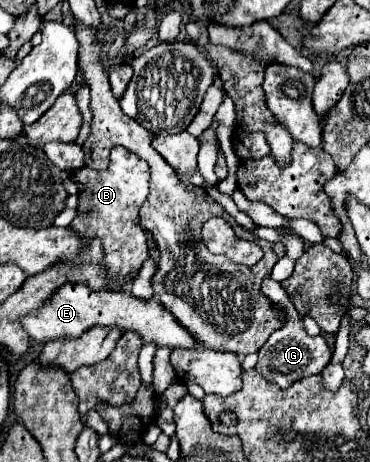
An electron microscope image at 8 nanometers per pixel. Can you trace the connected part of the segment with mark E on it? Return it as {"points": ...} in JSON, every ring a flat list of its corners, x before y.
{"points":[[68,282,64,284,40,310,28,314,24,320,24,330,38,342,48,340,64,340,64,338,78,338,84,330,90,330,92,326,120,326,124,332,136,332,140,334,142,342,156,344,156,346,168,346,172,350,176,348,202,348,200,342,176,318,172,318,172,312,168,312,160,302,150,298,144,302,142,298,136,298,134,294,126,292,112,292,112,290,88,290,84,284]]}

